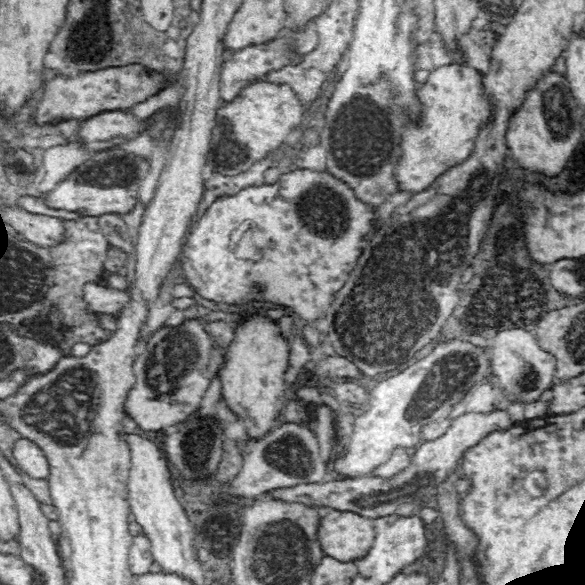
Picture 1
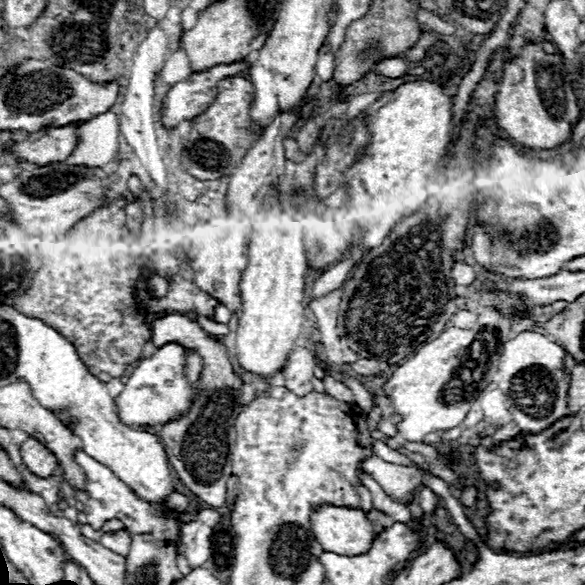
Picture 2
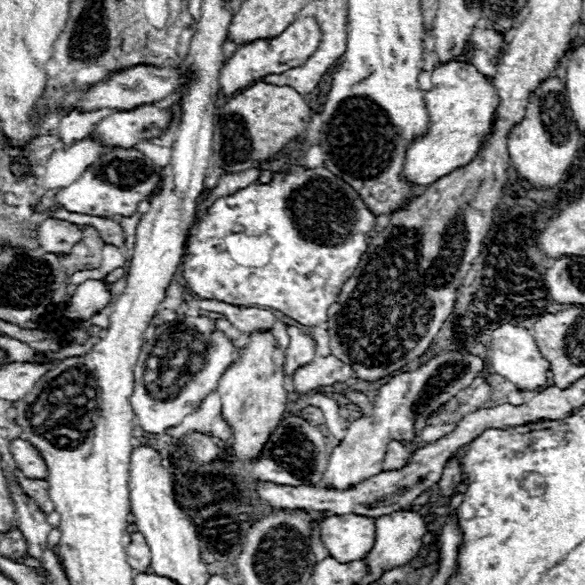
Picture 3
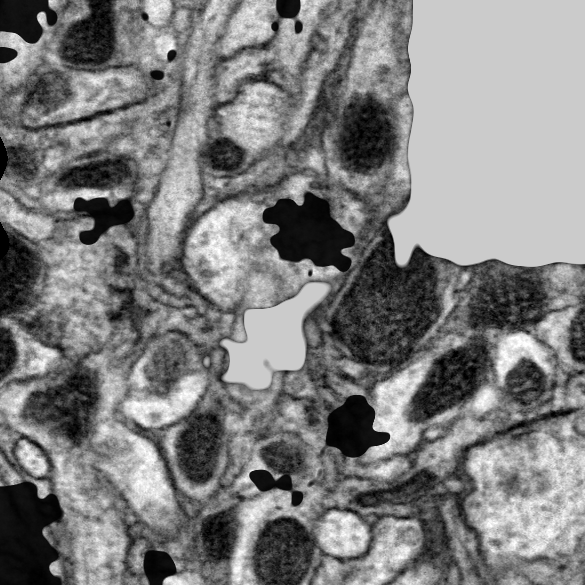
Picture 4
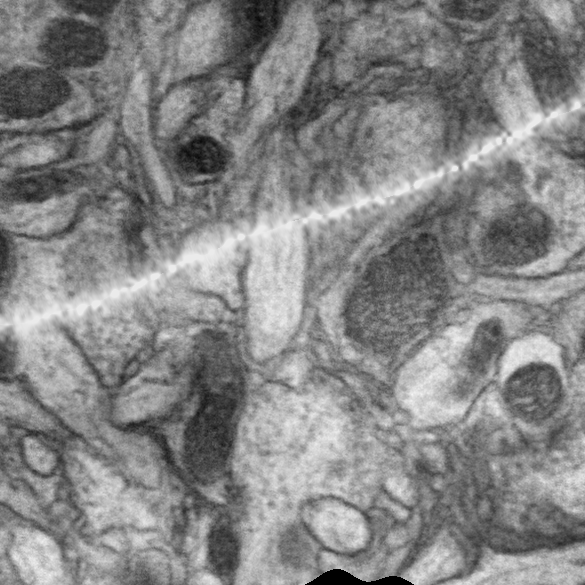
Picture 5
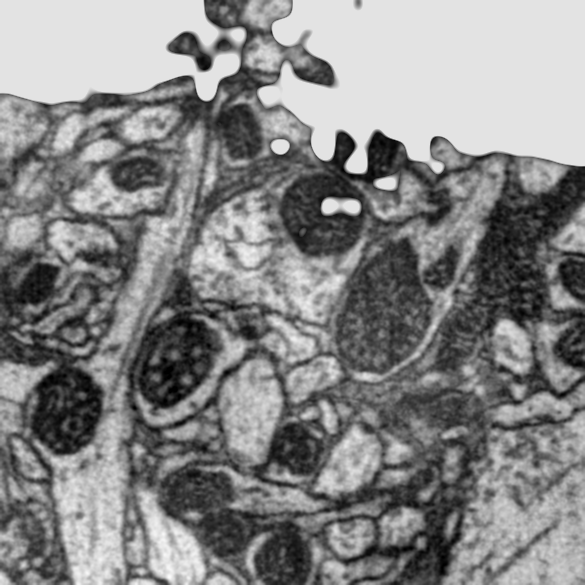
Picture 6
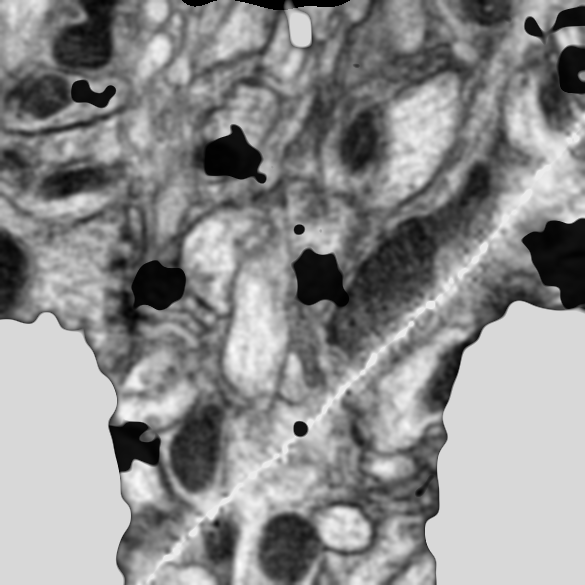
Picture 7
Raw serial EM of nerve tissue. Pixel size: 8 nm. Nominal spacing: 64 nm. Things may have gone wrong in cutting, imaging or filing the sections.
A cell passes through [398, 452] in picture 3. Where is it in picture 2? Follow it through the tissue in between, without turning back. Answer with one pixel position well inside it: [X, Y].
[400, 482]

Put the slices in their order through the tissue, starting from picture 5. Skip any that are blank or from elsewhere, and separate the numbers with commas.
5, 2, 7, 4, 1, 3, 6

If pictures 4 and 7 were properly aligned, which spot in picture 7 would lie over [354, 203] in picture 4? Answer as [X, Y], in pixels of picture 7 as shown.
[350, 207]

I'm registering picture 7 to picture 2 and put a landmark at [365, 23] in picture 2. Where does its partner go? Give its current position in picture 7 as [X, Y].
[367, 26]

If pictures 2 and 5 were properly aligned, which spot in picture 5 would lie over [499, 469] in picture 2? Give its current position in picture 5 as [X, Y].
[500, 468]

